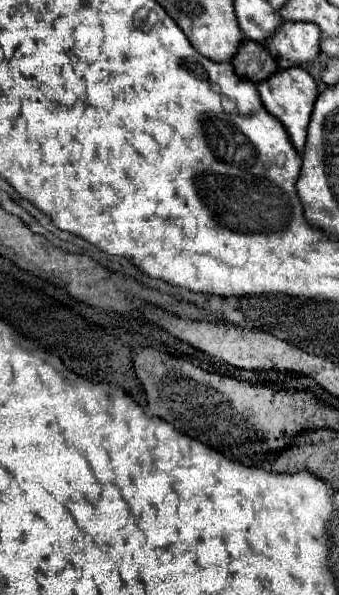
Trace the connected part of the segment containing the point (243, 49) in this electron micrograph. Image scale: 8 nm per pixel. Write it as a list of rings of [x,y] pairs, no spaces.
[[[243,40],[237,48],[237,54],[233,56],[233,68],[237,76],[251,82],[261,82],[277,72],[277,62],[273,60],[273,56],[269,56],[263,44]]]

